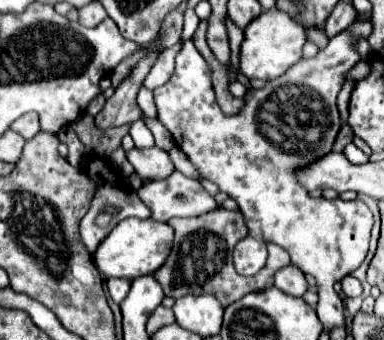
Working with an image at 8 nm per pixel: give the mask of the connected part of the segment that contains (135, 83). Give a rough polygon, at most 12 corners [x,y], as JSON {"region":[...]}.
{"region":[[160,50],[150,54],[116,88],[94,118],[96,128],[116,128],[142,116],[136,92]]}

